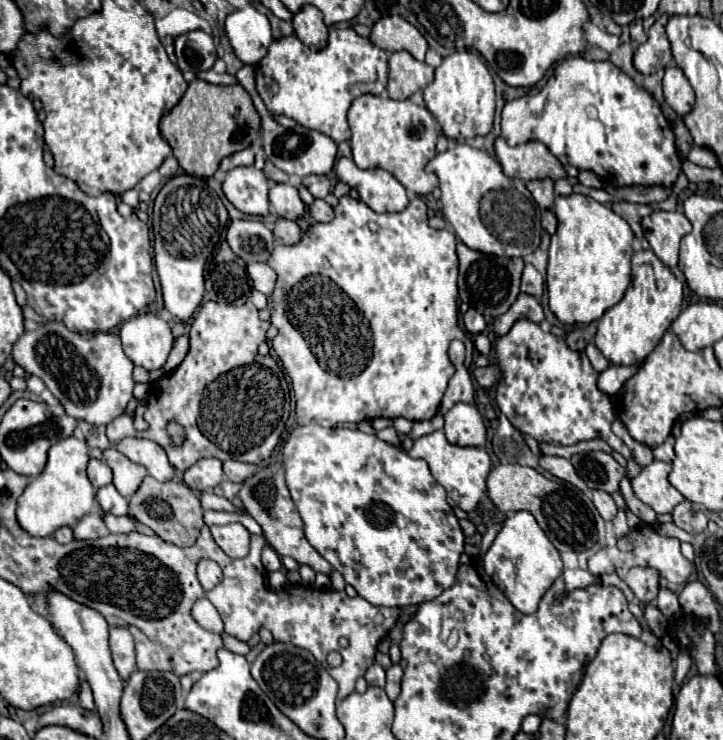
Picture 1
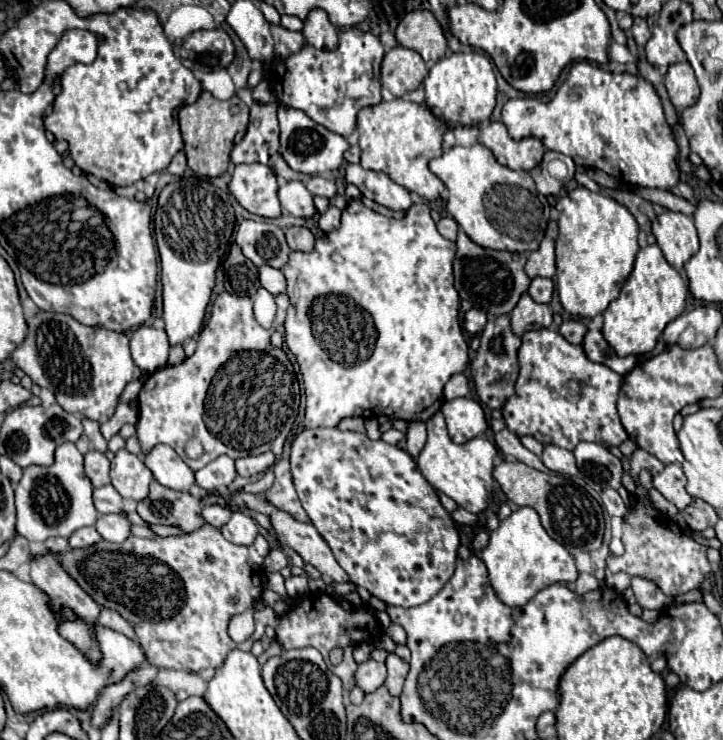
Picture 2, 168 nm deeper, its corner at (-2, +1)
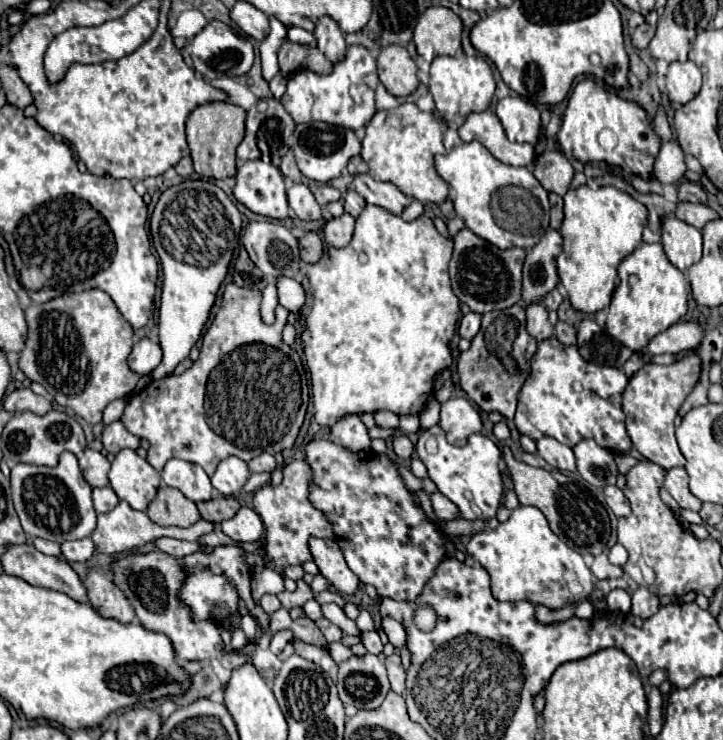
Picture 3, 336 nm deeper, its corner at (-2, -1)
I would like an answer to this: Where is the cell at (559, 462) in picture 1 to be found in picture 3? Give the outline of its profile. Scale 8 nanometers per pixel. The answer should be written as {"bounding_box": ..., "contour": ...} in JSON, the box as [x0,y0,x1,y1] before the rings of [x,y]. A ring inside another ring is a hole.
{"bounding_box":[537,437,575,471],"contour":[[[543,437],[537,441],[537,453],[555,469],[559,471],[575,471],[575,455],[571,447],[559,443],[553,437]]]}

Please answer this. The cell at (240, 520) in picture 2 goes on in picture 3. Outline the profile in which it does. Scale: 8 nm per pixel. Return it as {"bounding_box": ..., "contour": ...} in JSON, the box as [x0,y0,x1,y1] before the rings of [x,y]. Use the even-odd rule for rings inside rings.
{"bounding_box":[221,507,263,543],"contour":[[[241,507],[241,511],[223,521],[221,523],[221,531],[231,537],[233,541],[241,541],[241,543],[253,543],[253,541],[259,541],[263,537],[263,523],[261,523],[261,517],[249,509],[249,507]]]}

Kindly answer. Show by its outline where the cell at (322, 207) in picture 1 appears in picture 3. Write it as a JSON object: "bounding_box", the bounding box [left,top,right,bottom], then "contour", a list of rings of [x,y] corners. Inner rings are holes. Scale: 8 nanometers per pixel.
{"bounding_box":[323,213,355,247],"contour":[[[343,213],[337,219],[327,221],[327,225],[323,227],[325,241],[329,245],[333,245],[333,247],[345,247],[351,241],[353,225],[355,225],[355,219],[351,215],[347,215],[347,213]]]}

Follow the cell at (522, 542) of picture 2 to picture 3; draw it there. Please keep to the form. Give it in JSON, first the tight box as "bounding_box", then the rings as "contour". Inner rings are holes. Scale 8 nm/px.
{"bounding_box":[467,507,593,609],"contour":[[[517,507],[511,511],[509,519],[505,523],[501,523],[497,529],[493,531],[483,531],[471,537],[471,541],[467,543],[467,553],[485,567],[485,571],[491,577],[491,591],[493,597],[497,601],[521,601],[527,599],[533,605],[547,605],[551,609],[559,609],[567,603],[577,603],[589,597],[591,589],[593,589],[593,573],[589,571],[589,567],[583,563],[583,557],[569,549],[547,525],[545,515],[537,509],[537,507]]]}

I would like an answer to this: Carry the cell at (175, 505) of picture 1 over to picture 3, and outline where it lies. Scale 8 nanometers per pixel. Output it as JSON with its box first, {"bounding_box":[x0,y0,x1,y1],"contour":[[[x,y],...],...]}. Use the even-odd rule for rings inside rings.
{"bounding_box":[145,485,201,527],"contour":[[[167,485],[159,487],[155,499],[149,503],[145,513],[153,523],[159,523],[161,527],[191,527],[195,521],[201,519],[195,503],[189,501],[181,491],[175,491]]]}

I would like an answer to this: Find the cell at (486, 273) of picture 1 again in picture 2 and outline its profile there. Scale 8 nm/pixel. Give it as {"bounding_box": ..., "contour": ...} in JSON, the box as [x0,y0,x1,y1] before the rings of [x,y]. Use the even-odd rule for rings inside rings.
{"bounding_box":[453,231,531,317],"contour":[[[463,231],[457,237],[457,253],[453,261],[453,275],[455,275],[455,289],[459,297],[469,301],[475,309],[487,313],[487,317],[499,317],[513,311],[521,295],[529,289],[531,279],[525,275],[523,267],[527,263],[525,253],[511,253],[511,251],[495,251],[475,245]]]}

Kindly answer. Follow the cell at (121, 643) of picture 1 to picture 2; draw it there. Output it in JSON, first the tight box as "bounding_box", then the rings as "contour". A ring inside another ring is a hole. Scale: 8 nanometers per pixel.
{"bounding_box":[97,607,137,639],"contour":[[[101,607],[101,615],[99,615],[97,621],[99,621],[101,625],[105,625],[105,627],[111,627],[111,629],[115,629],[115,631],[131,637],[131,639],[137,637],[135,631],[133,631],[133,627],[131,627],[123,617],[119,617],[119,613],[115,613],[115,609],[103,609],[103,607]]]}

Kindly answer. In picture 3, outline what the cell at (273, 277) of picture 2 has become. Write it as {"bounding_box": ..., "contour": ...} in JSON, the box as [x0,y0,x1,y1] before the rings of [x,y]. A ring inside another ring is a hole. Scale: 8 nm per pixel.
{"bounding_box":[277,277,305,313],"contour":[[[277,277],[277,295],[279,303],[293,313],[297,313],[305,303],[303,287],[291,277]]]}

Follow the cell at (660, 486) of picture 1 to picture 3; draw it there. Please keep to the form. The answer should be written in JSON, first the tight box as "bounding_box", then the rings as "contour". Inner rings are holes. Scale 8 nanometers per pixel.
{"bounding_box":[663,469,701,511],"contour":[[[669,469],[667,475],[665,475],[665,483],[663,483],[663,489],[679,503],[679,507],[683,509],[691,509],[691,511],[699,511],[701,507],[701,501],[691,495],[689,487],[687,487],[687,473],[685,469]]]}

